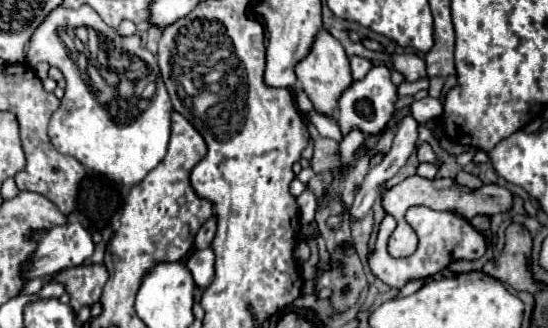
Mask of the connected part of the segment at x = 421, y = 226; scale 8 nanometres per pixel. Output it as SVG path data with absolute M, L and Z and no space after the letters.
M411 206L405 212L405 220L415 230L415 234L419 238L419 246L411 256L393 258L387 252L387 240L389 240L391 232L397 226L397 220L393 216L389 216L389 214L381 222L377 242L375 242L375 250L369 254L371 272L379 280L383 280L387 286L403 288L413 278L429 278L429 276L441 272L453 260L461 260L461 258L463 260L475 260L475 258L481 258L485 254L485 238L483 238L483 234L477 232L465 218L459 218L453 212L435 212L435 210L427 208L427 206Z

